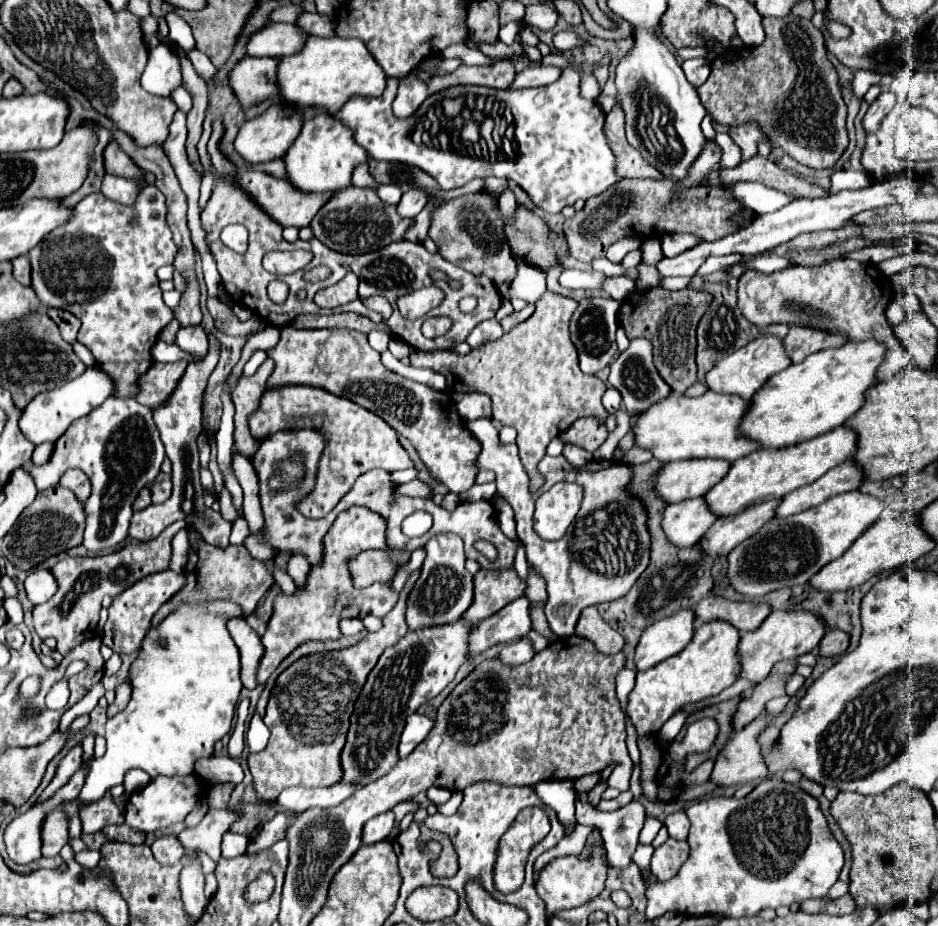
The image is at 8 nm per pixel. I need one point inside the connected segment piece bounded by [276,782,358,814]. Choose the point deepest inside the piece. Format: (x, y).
(297, 800)

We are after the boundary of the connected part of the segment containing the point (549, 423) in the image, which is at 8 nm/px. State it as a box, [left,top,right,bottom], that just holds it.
[410,290,608,492]

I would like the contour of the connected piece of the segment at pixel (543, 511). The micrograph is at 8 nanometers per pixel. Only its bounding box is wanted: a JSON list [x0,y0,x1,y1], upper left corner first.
[534,482,584,540]

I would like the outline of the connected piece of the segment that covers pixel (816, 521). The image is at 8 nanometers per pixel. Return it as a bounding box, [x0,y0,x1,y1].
[728,490,884,598]

